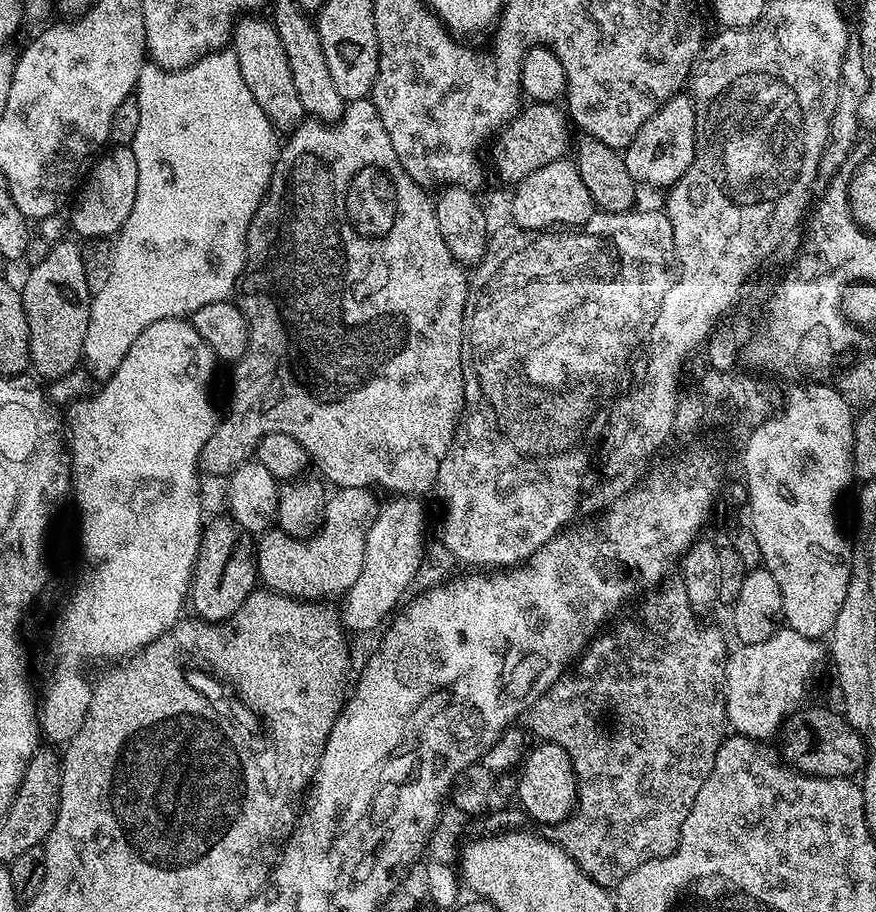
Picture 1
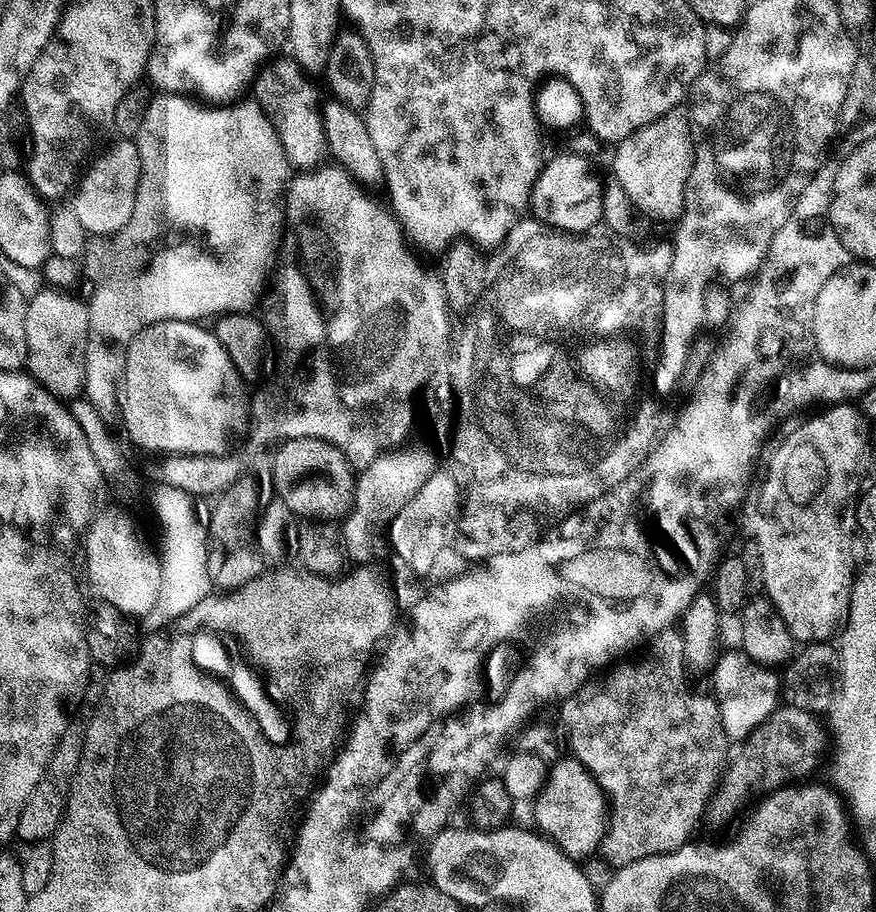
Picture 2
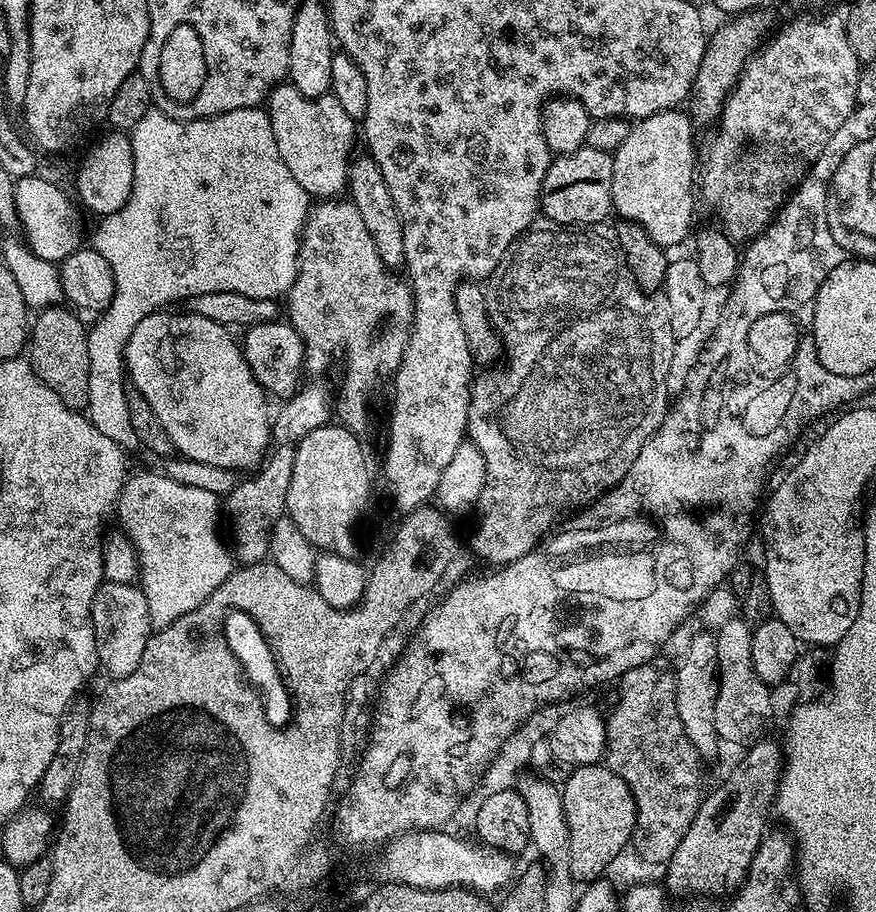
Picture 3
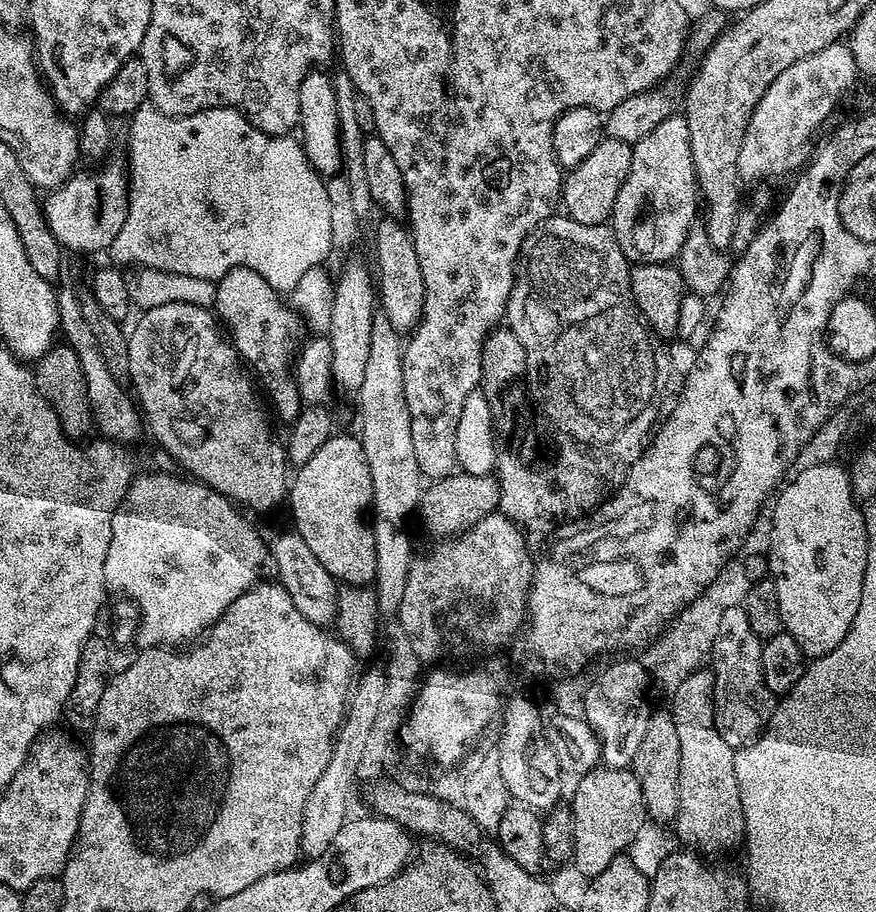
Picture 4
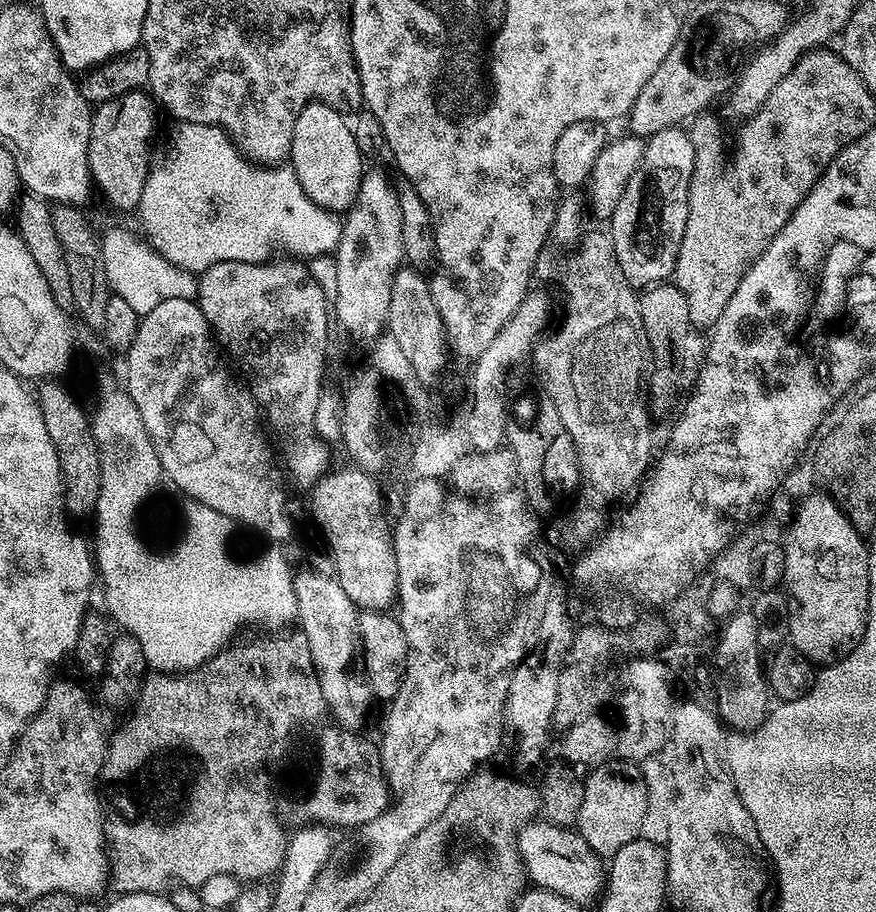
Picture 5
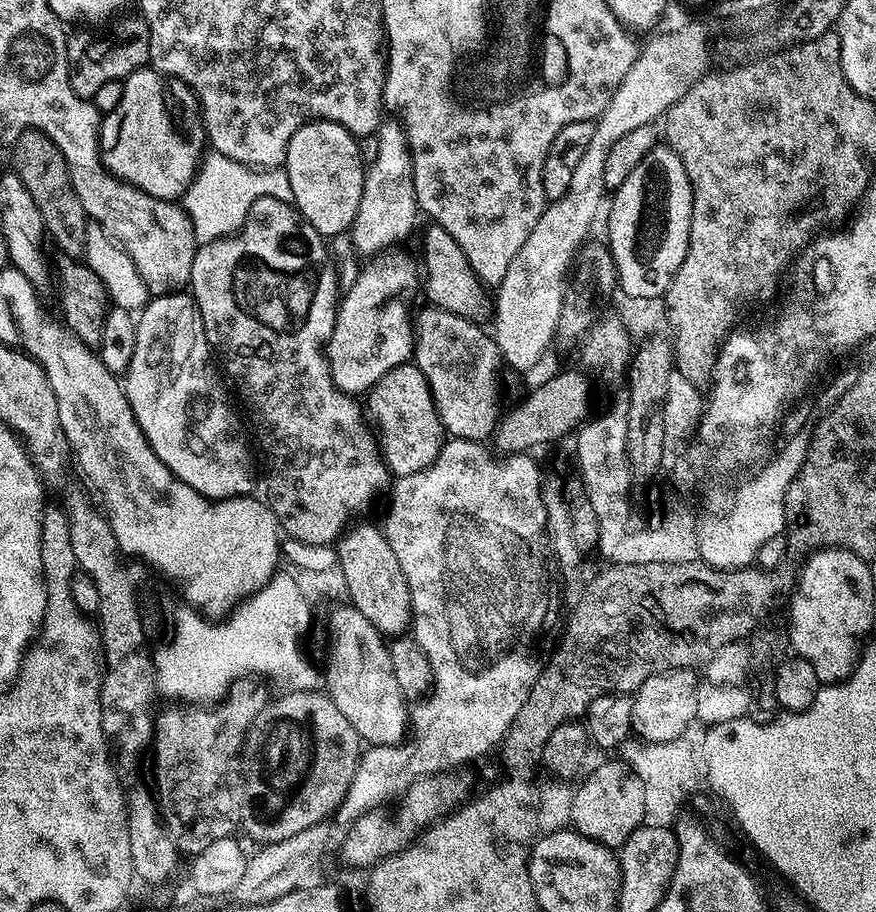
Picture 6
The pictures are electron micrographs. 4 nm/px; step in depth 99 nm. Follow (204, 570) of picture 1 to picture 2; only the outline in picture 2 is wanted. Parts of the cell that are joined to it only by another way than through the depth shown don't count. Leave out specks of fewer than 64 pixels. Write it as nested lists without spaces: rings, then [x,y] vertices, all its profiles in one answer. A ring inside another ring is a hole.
[[[252,474],[233,479],[229,484],[232,485],[215,497],[216,504],[209,522],[206,522],[208,580],[214,588],[220,588],[218,590],[224,594],[250,582],[266,568],[265,557],[260,555],[260,547],[256,541],[256,521],[262,511],[260,488]]]

